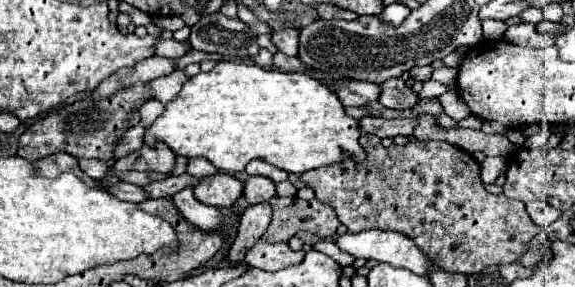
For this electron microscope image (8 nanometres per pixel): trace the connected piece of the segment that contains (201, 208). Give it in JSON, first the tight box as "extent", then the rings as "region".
{"extent":[174,188,224,230],"region":[[[184,188],[182,192],[178,192],[174,198],[174,204],[176,208],[180,210],[180,214],[190,222],[194,224],[196,228],[200,230],[218,230],[222,226],[222,218],[224,214],[214,208],[214,206],[206,206],[206,204],[200,204],[194,194],[192,194],[192,188]]]}

